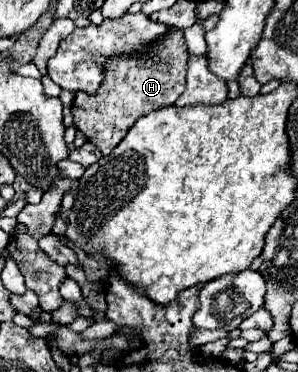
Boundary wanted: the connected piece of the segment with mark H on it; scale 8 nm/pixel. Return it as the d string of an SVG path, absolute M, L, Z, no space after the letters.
M172 27L163 38L153 42L141 53L141 63L129 62L127 58L121 58L121 62L109 62L109 70L105 70L105 82L101 84L101 90L97 90L95 96L75 96L71 108L75 128L81 130L89 138L89 142L103 152L103 156L109 156L133 128L133 122L153 110L175 104L175 100L185 90L187 58L189 56L183 42L183 32Z

